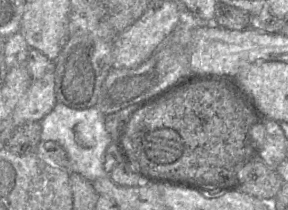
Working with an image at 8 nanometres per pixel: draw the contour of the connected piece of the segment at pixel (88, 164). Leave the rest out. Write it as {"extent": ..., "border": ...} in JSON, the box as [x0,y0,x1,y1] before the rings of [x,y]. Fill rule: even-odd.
{"extent":[39,103,124,181],"border":[[[57,103],[53,110],[39,123],[41,126],[41,141],[59,143],[66,150],[69,159],[67,169],[70,173],[80,174],[90,181],[108,177],[104,168],[105,154],[112,142],[117,151],[122,150],[120,139],[124,134],[119,132],[112,139],[105,126],[105,115],[97,107],[77,110]]]}

